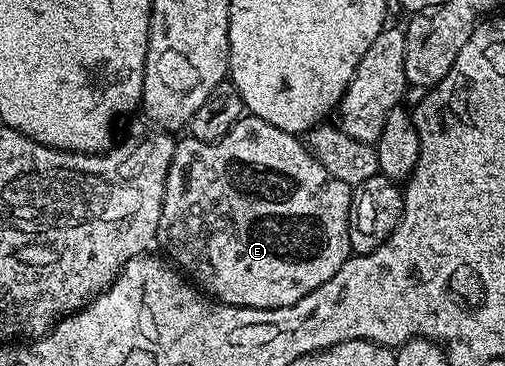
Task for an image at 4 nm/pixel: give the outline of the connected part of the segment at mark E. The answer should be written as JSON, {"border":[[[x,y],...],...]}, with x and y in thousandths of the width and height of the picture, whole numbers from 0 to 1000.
{"border":[[[481,314],[463,336],[457,358],[450,358],[450,369],[442,369],[432,385],[396,385],[372,369],[360,374],[360,385],[352,383],[343,399],[309,656],[315,669],[319,658],[321,675],[327,678],[325,699],[416,814],[428,817],[440,833],[471,833],[499,844],[568,839],[576,828],[592,828],[600,806],[616,806],[624,784],[640,784],[640,773],[648,773],[655,751],[663,751],[663,740],[671,740],[671,730],[679,730],[679,719],[691,710],[691,579],[699,563],[699,516],[679,500],[679,489],[663,489],[663,478],[655,478],[655,467],[648,467],[648,456],[640,456],[640,445],[620,429],[610,396],[590,366],[552,358],[552,347],[537,347],[537,336],[521,325]]]}

